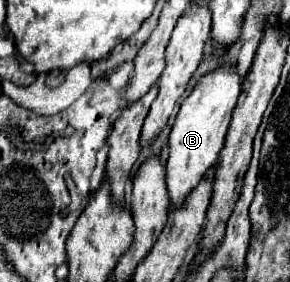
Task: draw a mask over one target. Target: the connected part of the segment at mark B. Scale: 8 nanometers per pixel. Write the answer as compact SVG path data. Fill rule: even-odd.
M236 67L218 69L200 79L188 99L184 99L176 121L170 131L168 163L166 163L166 187L170 197L170 209L182 207L186 197L198 187L206 173L216 165L224 147L224 137L232 119L234 105L242 91L242 79Z

